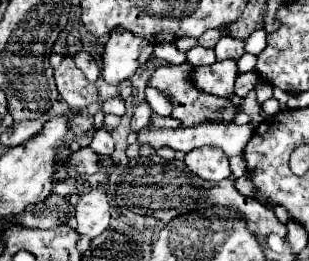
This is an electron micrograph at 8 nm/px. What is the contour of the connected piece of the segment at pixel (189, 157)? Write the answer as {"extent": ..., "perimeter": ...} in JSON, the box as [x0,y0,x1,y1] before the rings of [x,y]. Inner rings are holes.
{"extent":[185,147,231,181],"perimeter":[[[201,147],[193,149],[185,155],[185,165],[191,173],[207,179],[207,181],[221,181],[231,175],[229,161],[221,149]]]}

